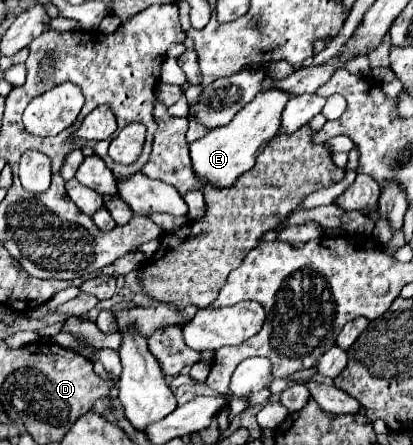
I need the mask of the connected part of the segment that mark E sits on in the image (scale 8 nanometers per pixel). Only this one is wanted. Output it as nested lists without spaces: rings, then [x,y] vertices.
[[[262,89],[244,109],[240,109],[240,113],[236,113],[236,117],[228,125],[212,129],[206,137],[190,143],[194,171],[200,177],[204,177],[206,183],[230,187],[236,181],[236,177],[254,167],[254,161],[264,149],[264,145],[268,145],[268,141],[280,131],[280,117],[288,101],[288,93],[280,89]]]

